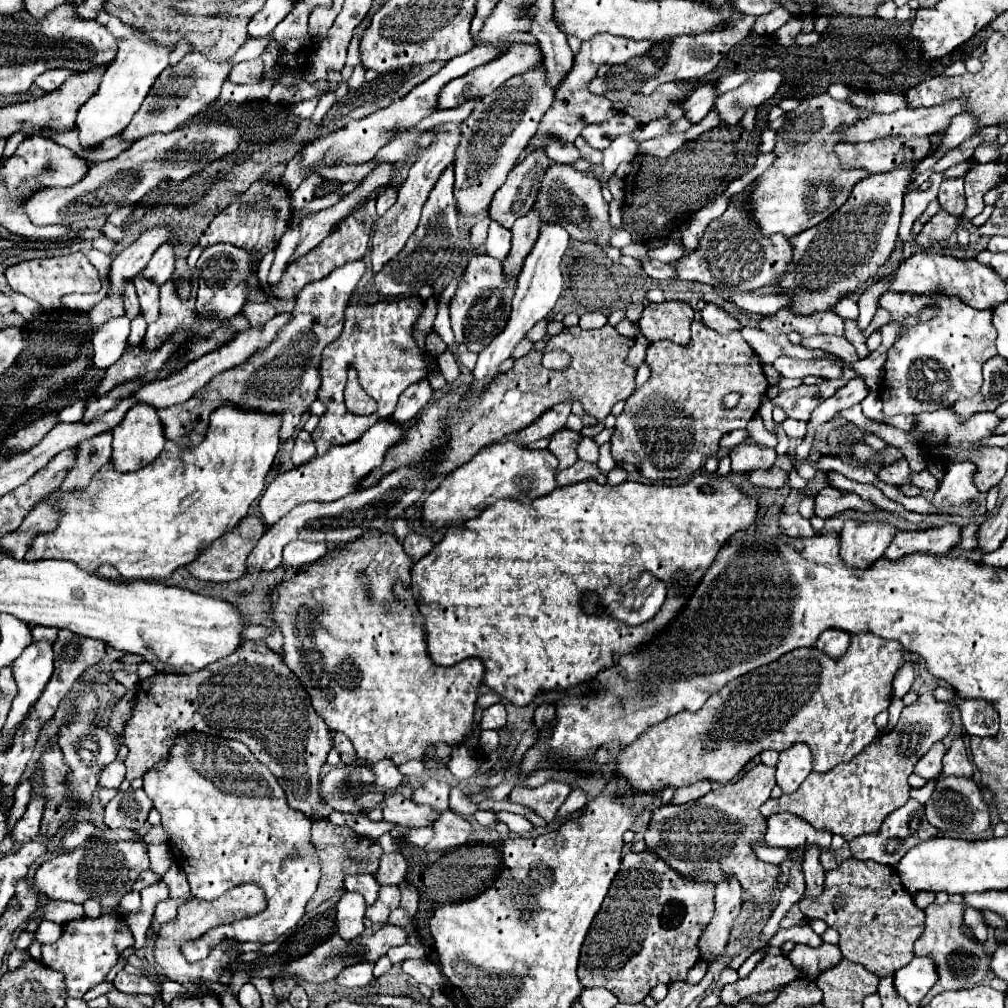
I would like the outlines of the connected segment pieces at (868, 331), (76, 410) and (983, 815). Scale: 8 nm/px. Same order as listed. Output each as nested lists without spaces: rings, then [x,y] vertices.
[[[878,307],[876,314],[874,315],[870,325],[864,330],[863,334],[865,340],[876,330],[880,329],[883,325],[889,321],[889,313],[886,309]]]
[[[76,401],[74,405],[70,405],[70,407],[66,407],[66,409],[58,412],[58,421],[59,423],[76,423],[76,421],[82,421],[84,411],[86,411],[86,401]]]
[[[944,777],[938,779],[932,799],[924,805],[926,819],[940,831],[954,835],[954,837],[970,837],[982,833],[990,827],[990,809],[984,805],[982,791],[974,779],[968,777]]]

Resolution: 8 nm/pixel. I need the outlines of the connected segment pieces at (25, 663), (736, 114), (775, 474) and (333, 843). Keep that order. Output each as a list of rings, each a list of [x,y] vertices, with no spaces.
[[[36,641],[24,649],[24,653],[12,663],[12,675],[18,685],[18,695],[12,701],[4,733],[14,733],[28,717],[30,707],[42,695],[50,675],[54,671],[54,653],[48,649],[48,641]]]
[[[760,71],[738,89],[718,95],[714,101],[714,109],[718,113],[720,123],[728,127],[740,125],[744,113],[750,107],[760,107],[762,103],[766,103],[776,93],[780,83],[782,75],[778,71]]]
[[[770,467],[770,469],[756,469],[756,471],[750,471],[748,473],[748,479],[750,483],[758,485],[758,487],[770,487],[770,489],[778,489],[778,487],[784,487],[786,483],[786,473],[778,467]]]
[[[314,821],[312,823],[312,837],[310,843],[316,847],[316,855],[322,867],[320,873],[320,881],[318,881],[318,889],[314,893],[314,897],[310,899],[310,903],[306,905],[308,911],[316,909],[320,903],[330,901],[338,891],[344,889],[344,877],[346,875],[354,875],[354,873],[376,873],[378,865],[380,865],[380,857],[382,857],[382,847],[368,839],[358,835],[356,831],[352,831],[350,827],[336,827],[336,825],[328,825],[324,821]]]

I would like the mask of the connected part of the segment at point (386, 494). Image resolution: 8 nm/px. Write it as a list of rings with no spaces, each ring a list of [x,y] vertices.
[[[402,467],[398,471],[388,473],[376,487],[362,489],[362,491],[352,491],[336,501],[330,503],[308,503],[292,509],[284,519],[280,519],[274,527],[270,527],[260,543],[254,547],[252,557],[250,557],[250,567],[254,569],[264,569],[272,571],[282,565],[282,549],[296,539],[304,541],[326,541],[326,543],[336,543],[336,541],[354,541],[358,539],[366,529],[382,529],[386,523],[394,521],[398,515],[404,513],[414,501],[424,493],[424,485],[430,479],[430,467]]]

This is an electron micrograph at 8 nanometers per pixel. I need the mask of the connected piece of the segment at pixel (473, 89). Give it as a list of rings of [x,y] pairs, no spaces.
[[[512,47],[512,51],[500,55],[500,59],[494,59],[494,61],[490,61],[486,65],[480,65],[474,71],[470,71],[468,75],[462,75],[462,77],[452,79],[450,83],[446,83],[440,89],[440,93],[438,93],[436,109],[452,109],[452,107],[456,107],[458,97],[466,97],[466,99],[486,97],[486,95],[494,93],[512,75],[520,75],[520,73],[524,73],[524,69],[528,69],[528,67],[540,67],[540,65],[542,65],[542,55],[540,55],[538,47]]]

